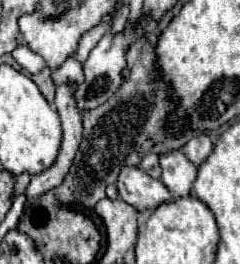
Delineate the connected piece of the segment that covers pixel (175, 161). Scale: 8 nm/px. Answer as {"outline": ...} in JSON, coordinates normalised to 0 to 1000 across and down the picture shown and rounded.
{"outline":[[[758,572],[675,587],[667,625],[675,625],[675,693],[708,716],[708,731],[733,754],[792,739],[825,640],[775,602],[775,587],[758,587]]]}

